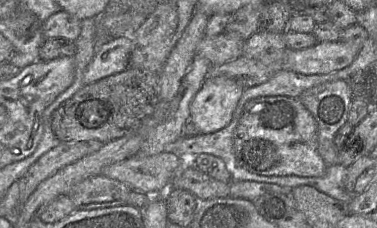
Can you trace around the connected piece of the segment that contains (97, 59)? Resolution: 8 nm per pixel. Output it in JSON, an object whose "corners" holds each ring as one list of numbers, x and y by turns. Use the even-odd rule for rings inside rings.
{"corners":[[127,37,111,39,99,45,85,69,84,85,124,71,129,66,132,48,133,42]]}

